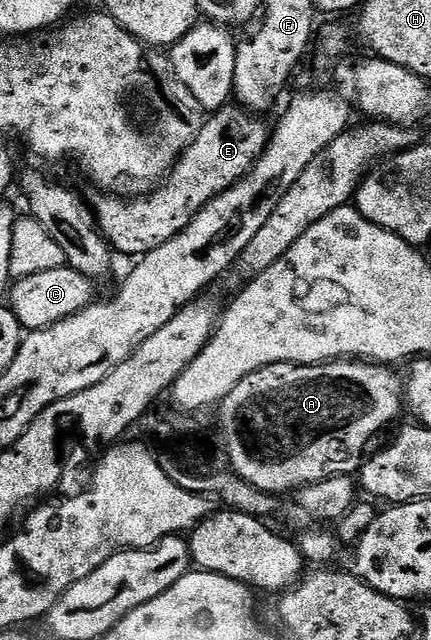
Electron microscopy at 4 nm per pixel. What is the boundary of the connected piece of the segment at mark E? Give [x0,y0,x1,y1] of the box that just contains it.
[95,105,270,257]

